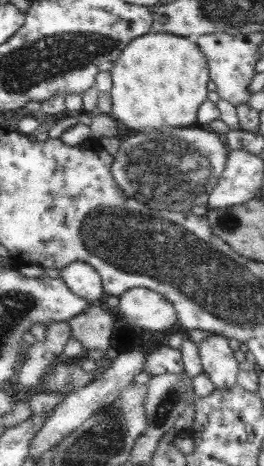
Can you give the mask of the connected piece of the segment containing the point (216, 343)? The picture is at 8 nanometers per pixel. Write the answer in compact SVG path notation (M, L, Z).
M211 334L199 341L198 356L202 372L215 388L228 388L236 383L237 361L227 346L227 338Z

